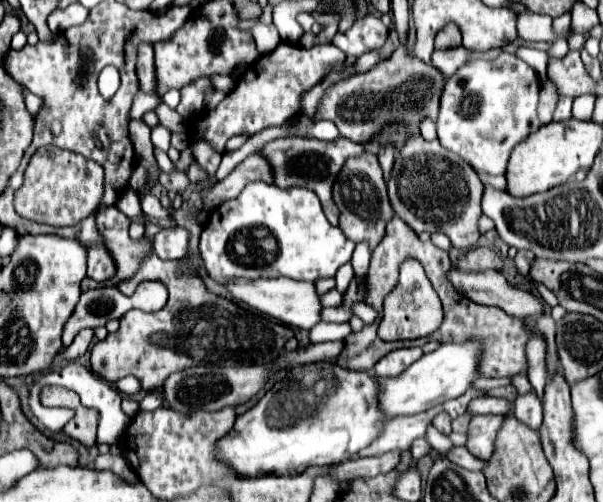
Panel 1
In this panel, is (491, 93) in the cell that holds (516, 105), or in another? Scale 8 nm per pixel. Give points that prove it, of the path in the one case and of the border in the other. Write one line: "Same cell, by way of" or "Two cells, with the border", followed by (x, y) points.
Same cell, by way of (504, 97)

